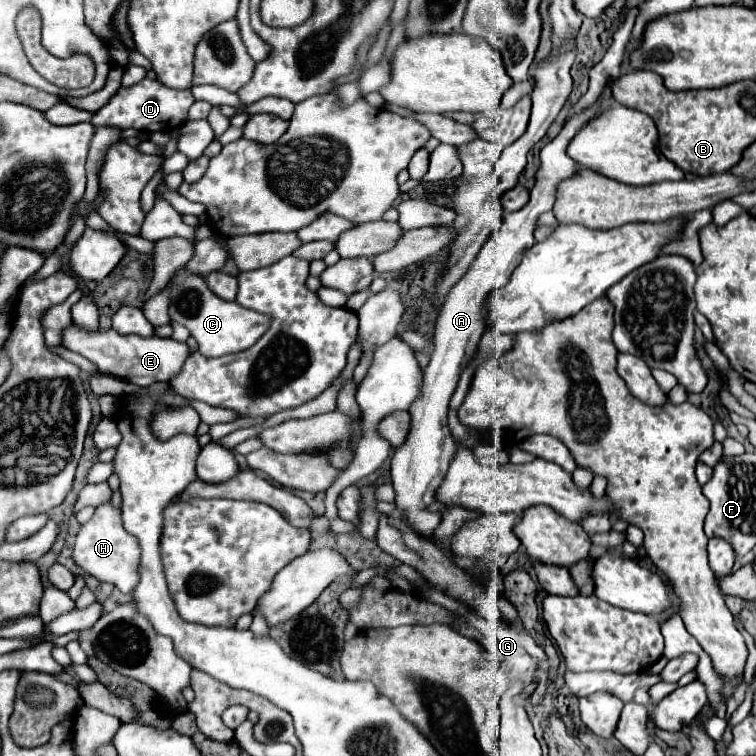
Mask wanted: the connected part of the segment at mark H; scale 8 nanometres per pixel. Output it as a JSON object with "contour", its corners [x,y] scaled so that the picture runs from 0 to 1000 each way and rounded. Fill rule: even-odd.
{"contour":[[[146,665],[132,668],[124,679],[124,684],[106,697],[95,729],[98,745],[114,755],[116,761],[127,763],[135,771],[148,771],[153,774],[161,784],[175,784],[177,776],[183,774],[183,747],[185,747],[185,724],[177,710],[172,710],[159,687],[159,676],[148,671]]]}

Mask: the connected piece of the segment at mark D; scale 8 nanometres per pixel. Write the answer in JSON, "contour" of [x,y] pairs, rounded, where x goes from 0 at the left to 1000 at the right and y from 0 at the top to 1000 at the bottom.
{"contour":[[[188,104],[177,115],[156,120],[130,149],[124,149],[119,163],[124,168],[159,168],[159,171],[175,168],[175,171],[193,173],[193,176],[204,176],[204,173],[214,173],[214,171],[228,173],[228,171],[243,165],[254,136],[257,136],[257,128],[254,128],[251,118],[235,120],[235,118],[217,115],[212,107],[204,107],[204,104]]]}

